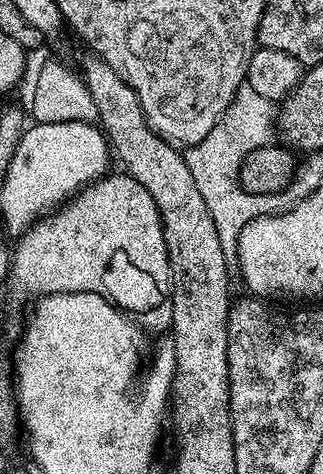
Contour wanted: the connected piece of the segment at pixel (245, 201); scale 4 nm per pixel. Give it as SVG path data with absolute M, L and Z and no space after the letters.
M245 83L238 87L218 123L214 123L214 131L210 131L202 143L189 145L183 150L186 167L190 167L190 175L194 175L194 183L214 219L218 243L222 243L222 251L229 259L235 258L236 244L242 230L256 217L265 216L263 202L255 200L254 193L248 193L240 186L240 168L254 151L273 144L277 133L277 106L270 99L262 99L254 87Z

